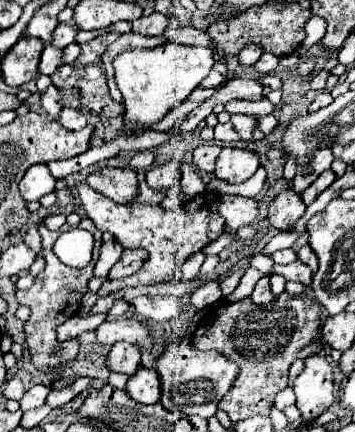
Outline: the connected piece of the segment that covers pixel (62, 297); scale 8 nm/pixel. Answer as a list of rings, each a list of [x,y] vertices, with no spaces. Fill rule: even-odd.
[[[84,218],[78,228],[82,230],[88,230],[92,236],[94,236],[94,256],[92,256],[92,262],[84,268],[84,270],[74,270],[74,268],[68,268],[66,264],[62,264],[54,252],[52,252],[52,244],[54,240],[58,238],[63,229],[52,231],[49,230],[44,224],[38,228],[40,230],[40,236],[42,236],[42,246],[44,246],[44,260],[46,260],[46,266],[44,270],[34,278],[34,284],[26,290],[18,290],[16,292],[16,298],[18,302],[26,304],[32,308],[32,314],[30,314],[30,320],[24,324],[24,336],[26,336],[26,344],[28,344],[28,352],[30,352],[30,360],[34,364],[34,368],[38,372],[60,372],[68,362],[72,362],[78,354],[78,340],[76,338],[70,338],[66,342],[58,342],[56,338],[56,328],[60,324],[64,324],[68,318],[76,316],[76,312],[80,310],[80,300],[82,296],[88,292],[88,282],[94,278],[94,266],[96,266],[96,260],[98,260],[98,252],[100,252],[100,244],[102,244],[102,232],[96,230],[94,222]]]

